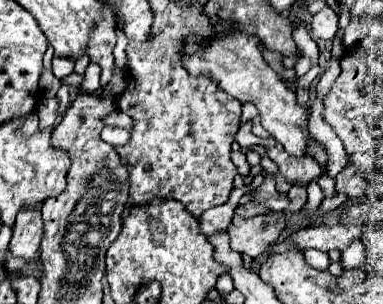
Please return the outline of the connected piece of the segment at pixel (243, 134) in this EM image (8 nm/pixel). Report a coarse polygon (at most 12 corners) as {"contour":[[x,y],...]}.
{"contour":[[241,125],[237,143],[251,147],[261,139],[251,133],[251,125]]}

